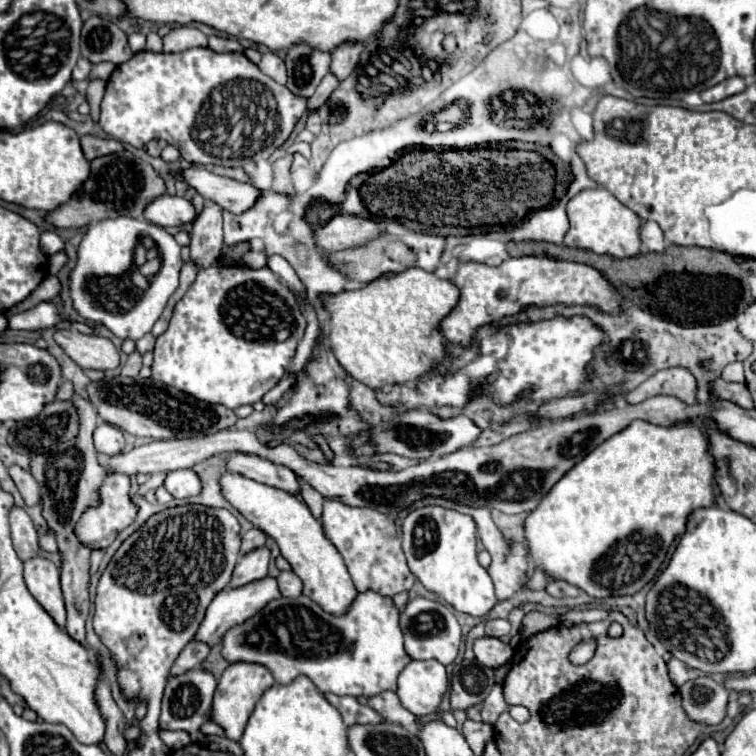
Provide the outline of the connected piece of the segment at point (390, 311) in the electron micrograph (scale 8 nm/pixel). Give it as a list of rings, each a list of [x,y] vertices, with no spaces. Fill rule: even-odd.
[[[423,269],[385,273],[359,289],[321,295],[329,313],[331,353],[347,375],[371,389],[417,381],[445,357],[445,339],[437,327],[457,299],[459,289],[451,281]]]

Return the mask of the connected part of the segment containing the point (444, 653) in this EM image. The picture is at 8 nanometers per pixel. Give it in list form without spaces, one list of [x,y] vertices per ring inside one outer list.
[[[415,597],[401,611],[401,631],[405,641],[405,651],[411,659],[435,659],[443,665],[455,661],[461,647],[461,627],[449,607],[439,601],[425,597]]]

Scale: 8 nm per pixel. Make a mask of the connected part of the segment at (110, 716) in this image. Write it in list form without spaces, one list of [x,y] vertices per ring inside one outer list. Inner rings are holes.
[[[97,679],[97,689],[95,689],[95,701],[105,717],[105,745],[113,755],[125,755],[125,739],[123,739],[123,729],[125,729],[125,717],[121,709],[115,705],[109,685],[105,679]]]

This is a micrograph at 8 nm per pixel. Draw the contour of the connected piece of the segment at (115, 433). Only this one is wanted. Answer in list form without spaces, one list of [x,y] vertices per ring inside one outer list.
[[[101,423],[93,431],[93,441],[95,441],[95,449],[103,455],[117,455],[125,447],[123,431],[117,429],[115,425],[109,425],[109,423]]]

